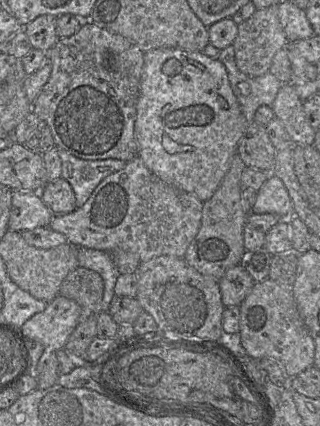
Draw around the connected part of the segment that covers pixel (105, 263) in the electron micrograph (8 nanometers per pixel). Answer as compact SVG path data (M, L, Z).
M78 247L78 265L100 274L104 281L102 311L108 312L115 296L114 287L120 275L110 253L85 247Z

